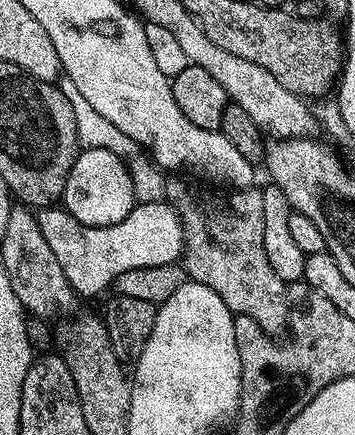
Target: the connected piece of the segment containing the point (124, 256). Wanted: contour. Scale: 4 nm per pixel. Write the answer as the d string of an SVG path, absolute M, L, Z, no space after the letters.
M165 200L157 203L136 203L134 210L130 211L119 223L105 227L85 226L78 222L66 208L59 206L54 209L55 229L50 229L46 241L49 250L57 257L61 270L65 271L66 280L74 289L76 295L93 296L101 293L107 286L111 287L129 270L159 268L161 265L174 264L181 257L184 248L183 223L171 204Z

